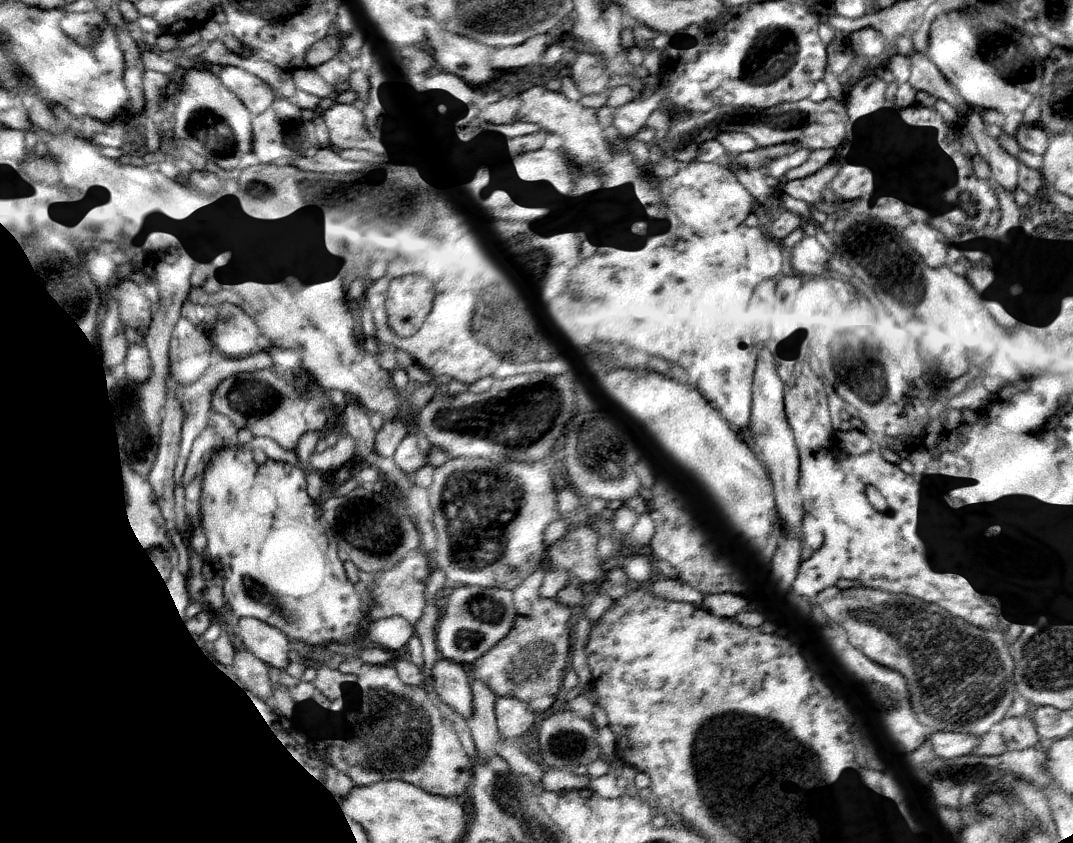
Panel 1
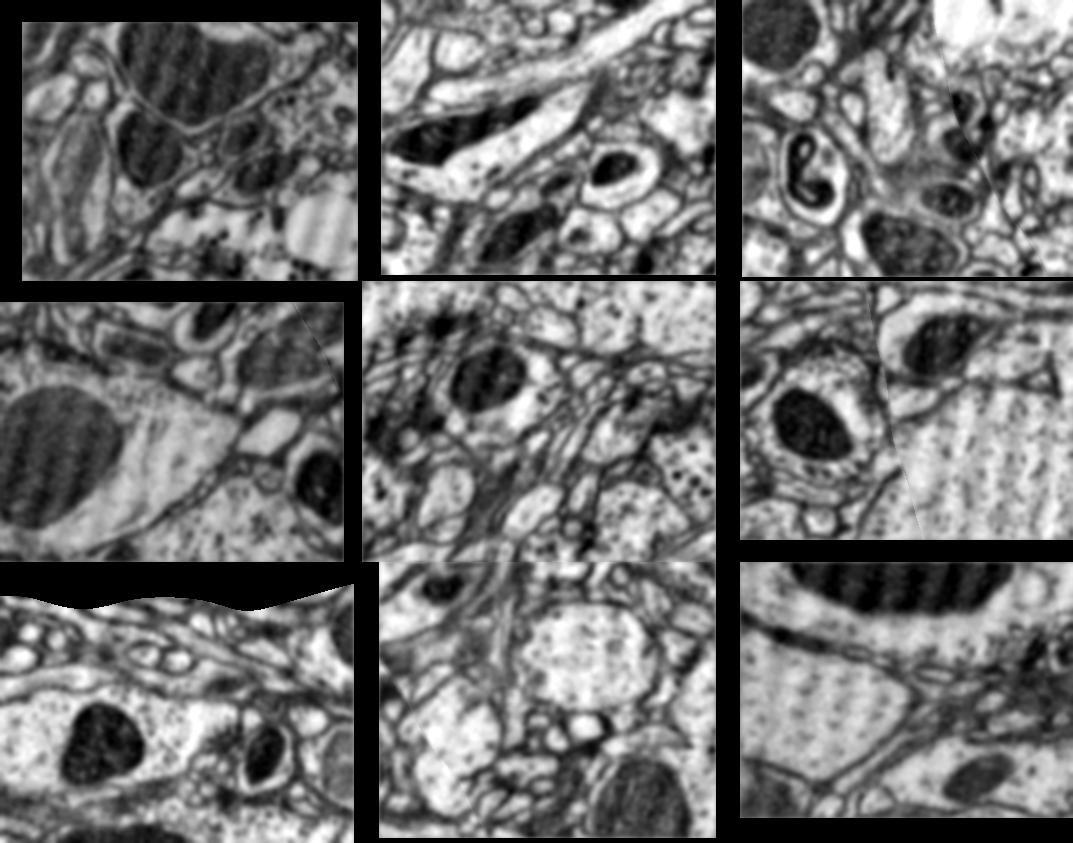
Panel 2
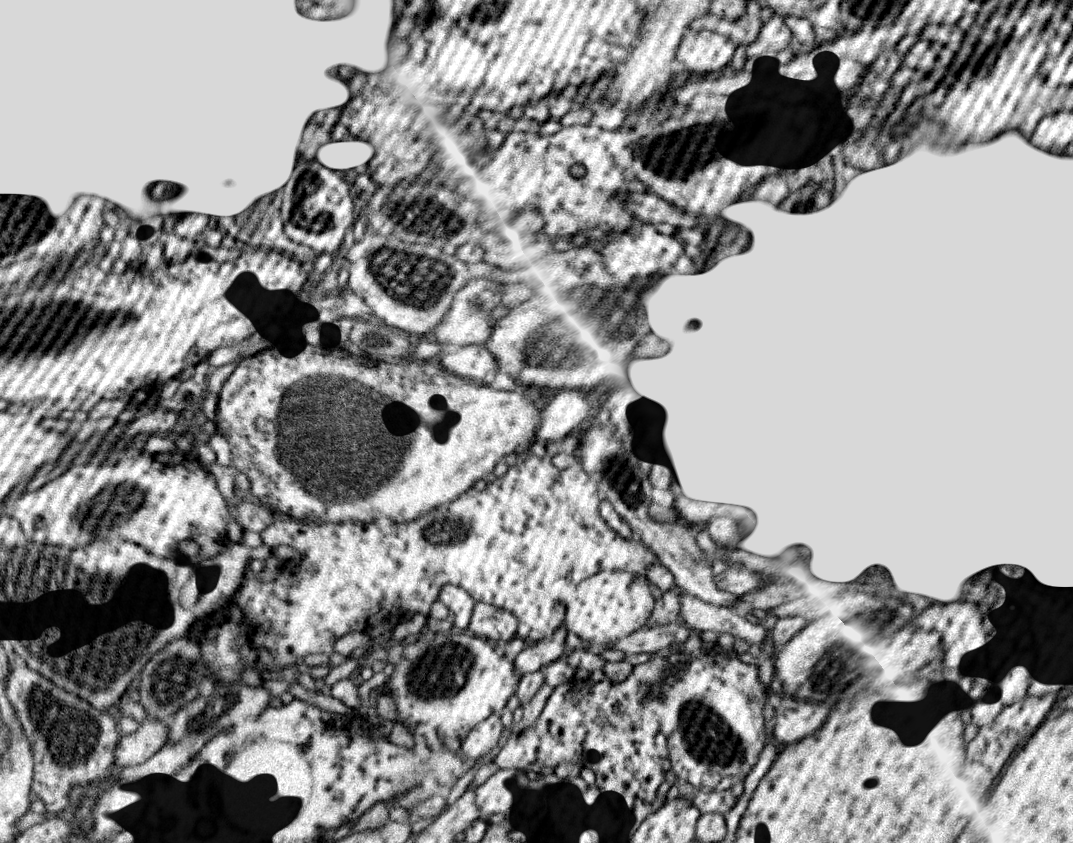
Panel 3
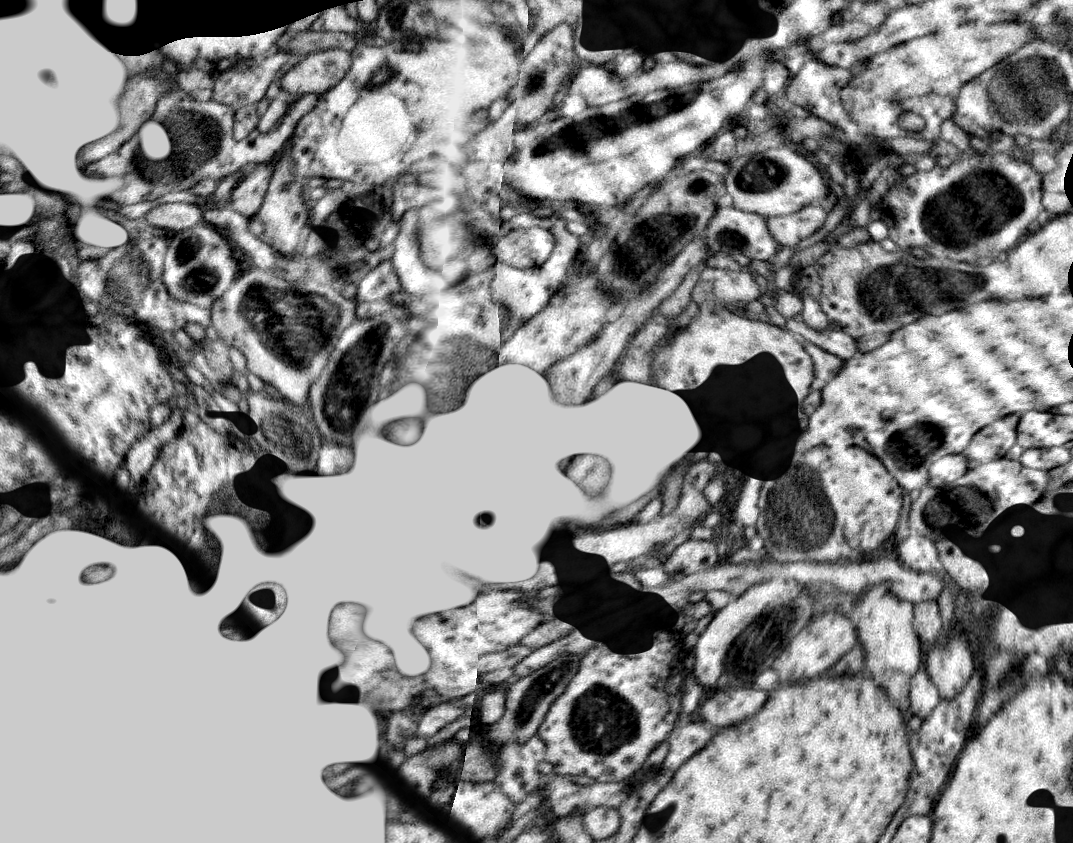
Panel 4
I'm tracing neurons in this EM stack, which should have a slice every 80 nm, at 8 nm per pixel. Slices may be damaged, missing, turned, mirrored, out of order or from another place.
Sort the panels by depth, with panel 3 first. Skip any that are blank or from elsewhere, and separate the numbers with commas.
3, 2, 4, 1

